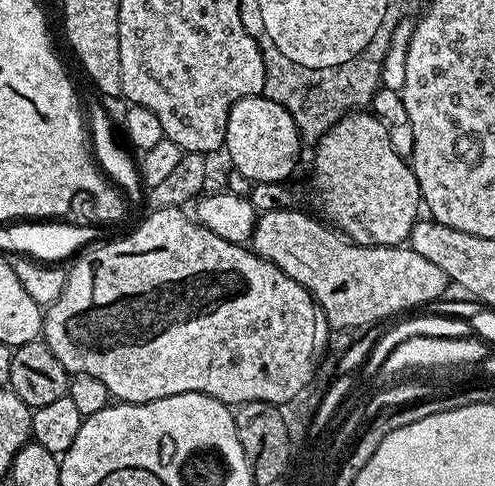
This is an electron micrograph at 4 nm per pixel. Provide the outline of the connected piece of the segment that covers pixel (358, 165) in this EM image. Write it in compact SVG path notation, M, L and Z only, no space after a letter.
M368 110L349 112L320 137L314 145L314 151L316 188L320 191L320 208L325 212L323 215L327 223L339 229L354 244L371 244L377 248L403 245L422 216L420 187L412 173L411 163L391 146L383 122Z

